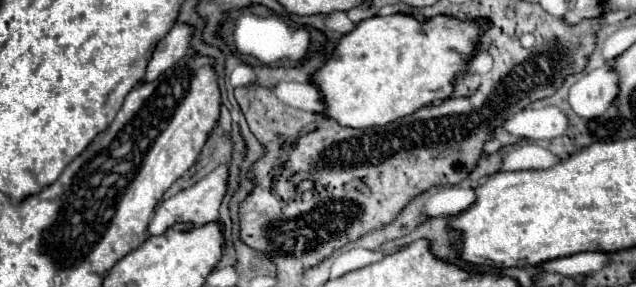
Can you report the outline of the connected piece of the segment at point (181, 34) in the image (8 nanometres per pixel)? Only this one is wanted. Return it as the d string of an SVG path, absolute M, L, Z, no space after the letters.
M175 22L171 32L163 40L159 40L159 44L153 52L153 58L147 66L147 74L145 74L143 82L155 80L159 74L163 74L167 68L171 68L177 60L187 56L187 52L191 50L193 30L195 28L185 22Z

